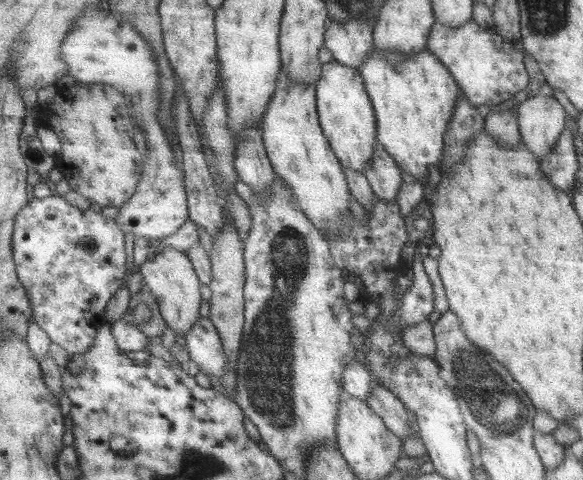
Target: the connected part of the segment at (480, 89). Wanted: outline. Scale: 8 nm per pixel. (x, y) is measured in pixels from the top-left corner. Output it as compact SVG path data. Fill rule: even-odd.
M469 20L466 24L456 28L450 28L436 22L431 28L427 48L450 71L458 83L460 93L463 92L467 100L473 105L486 104L486 106L494 107L505 100L510 100L516 93L524 92L528 84L524 52L520 50L520 46L508 42L503 36L490 29L480 28L478 23L473 20Z

